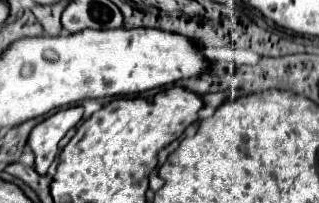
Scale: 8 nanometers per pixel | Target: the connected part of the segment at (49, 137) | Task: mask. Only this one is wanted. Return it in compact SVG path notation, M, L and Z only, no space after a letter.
M80 105L60 109L58 113L44 119L32 129L28 137L28 145L36 155L36 165L34 165L36 173L46 175L50 163L58 153L58 141L66 135L70 127L74 127L82 119L82 111L84 109Z

